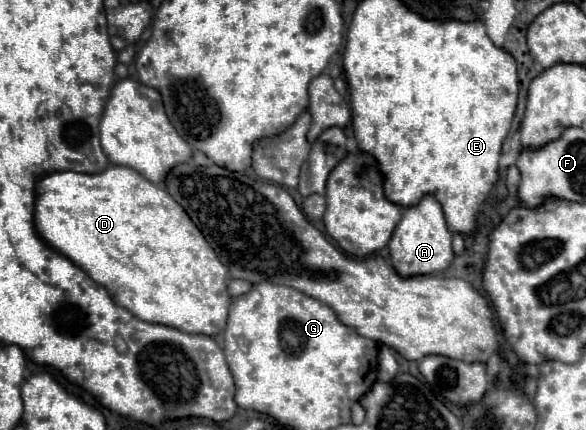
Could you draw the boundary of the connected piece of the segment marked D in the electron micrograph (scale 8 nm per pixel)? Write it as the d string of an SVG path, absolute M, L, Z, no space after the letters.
M108 167L102 173L96 175L86 175L86 173L74 173L74 171L62 171L62 173L52 173L46 175L38 185L36 185L36 211L34 211L34 221L36 221L36 229L40 233L40 237L54 247L56 251L60 251L64 257L68 257L70 261L74 261L80 269L84 269L96 283L104 285L110 295L114 297L114 301L120 307L126 307L132 315L136 315L142 321L148 323L160 323L160 325L168 325L168 327L176 327L184 333L194 333L194 335L208 335L214 337L218 333L222 333L222 329L226 327L226 313L230 307L230 293L228 293L228 279L230 273L226 269L226 265L222 265L222 261L218 261L218 255L214 253L214 249L210 249L210 243L202 237L200 229L190 221L188 213L170 197L170 193L166 193L166 189L150 183L146 177L142 177L138 171L130 169L130 167Z

